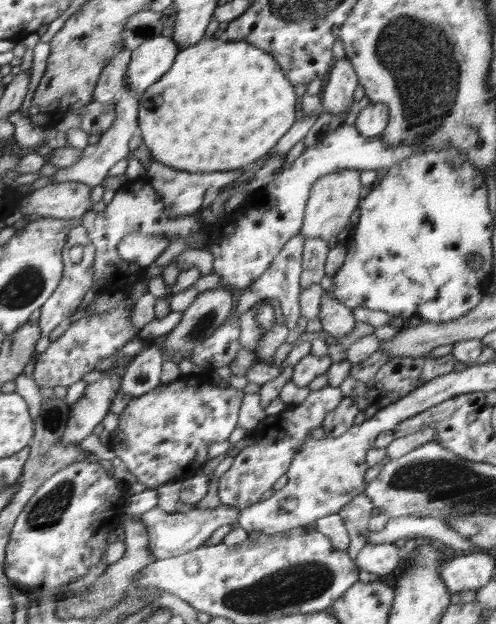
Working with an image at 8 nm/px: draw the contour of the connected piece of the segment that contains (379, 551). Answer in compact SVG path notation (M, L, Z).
M367 543L357 555L355 564L359 570L372 572L378 576L391 574L403 561L400 547L394 543Z

